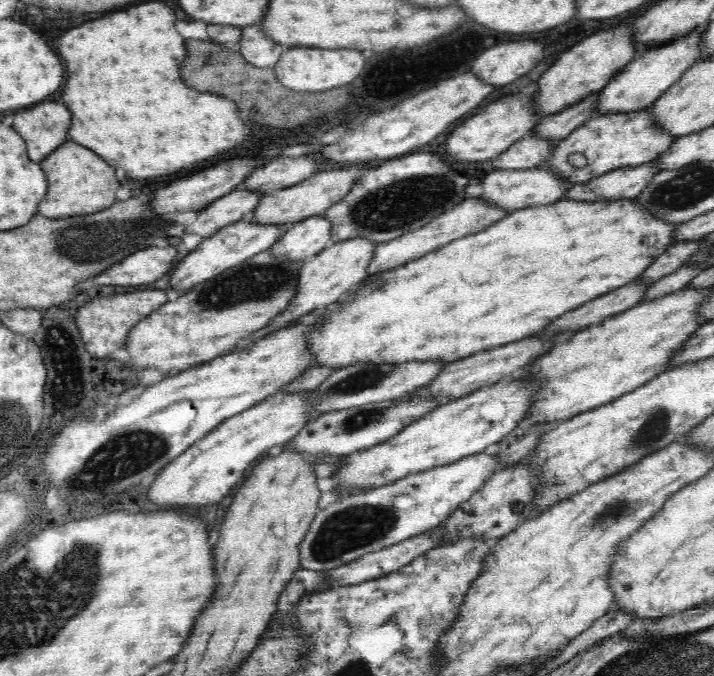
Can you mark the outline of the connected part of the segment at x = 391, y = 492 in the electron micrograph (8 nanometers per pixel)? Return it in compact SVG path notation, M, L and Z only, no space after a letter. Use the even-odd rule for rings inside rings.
M484 450L452 464L412 473L392 484L334 502L319 510L312 520L300 544L300 564L308 570L329 571L442 525L498 469L498 455Z

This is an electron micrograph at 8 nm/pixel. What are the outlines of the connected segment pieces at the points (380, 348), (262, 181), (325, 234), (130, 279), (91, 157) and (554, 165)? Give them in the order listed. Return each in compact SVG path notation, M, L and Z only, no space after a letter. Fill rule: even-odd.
M562 197L548 206L512 211L485 228L390 269L346 294L308 334L314 364L338 370L356 362L400 364L438 358L451 363L536 335L564 312L637 280L673 244L677 226L642 210L634 199L578 202Z
M307 154L297 158L278 156L272 162L267 162L260 170L256 170L256 174L252 174L252 178L248 178L244 186L239 188L260 194L282 190L314 176L317 168L318 162Z
M324 215L295 222L272 247L272 254L290 260L306 261L333 246L332 225Z
M172 246L148 247L138 250L136 254L128 256L120 264L112 266L98 278L96 284L116 284L116 286L140 286L160 280L166 272L170 271L176 260L176 248Z
M66 142L52 154L48 154L48 158L42 162L42 168L48 178L48 194L44 202L40 202L40 214L44 214L46 218L94 214L112 206L112 202L116 200L120 182L114 174L114 168L106 164L98 154L92 154L88 148L76 142Z
M652 105L646 110L632 113L602 114L602 116L589 118L583 126L556 144L552 154L548 156L548 161L541 166L551 168L556 175L564 177L568 184L573 186L573 184L590 181L591 178L599 177L610 170L638 168L648 162L656 161L675 140L655 124ZM576 152L586 157L588 164L584 168L576 168L568 162L568 156Z

